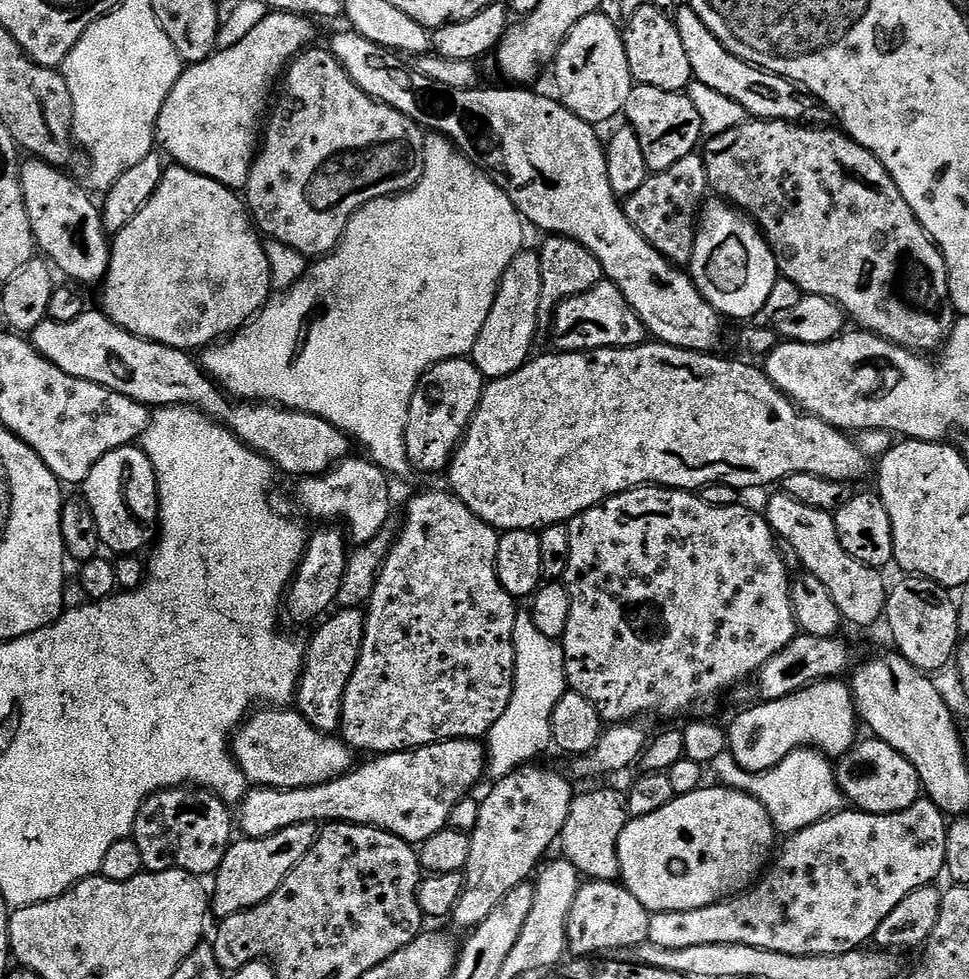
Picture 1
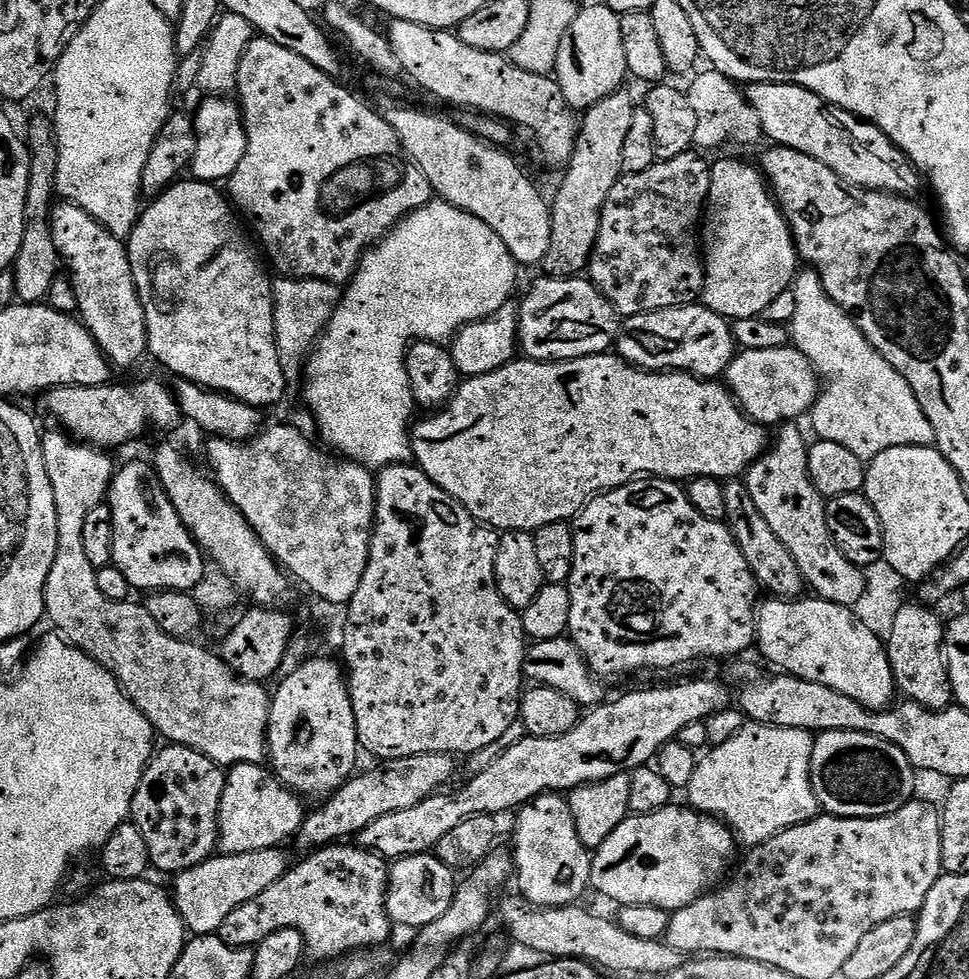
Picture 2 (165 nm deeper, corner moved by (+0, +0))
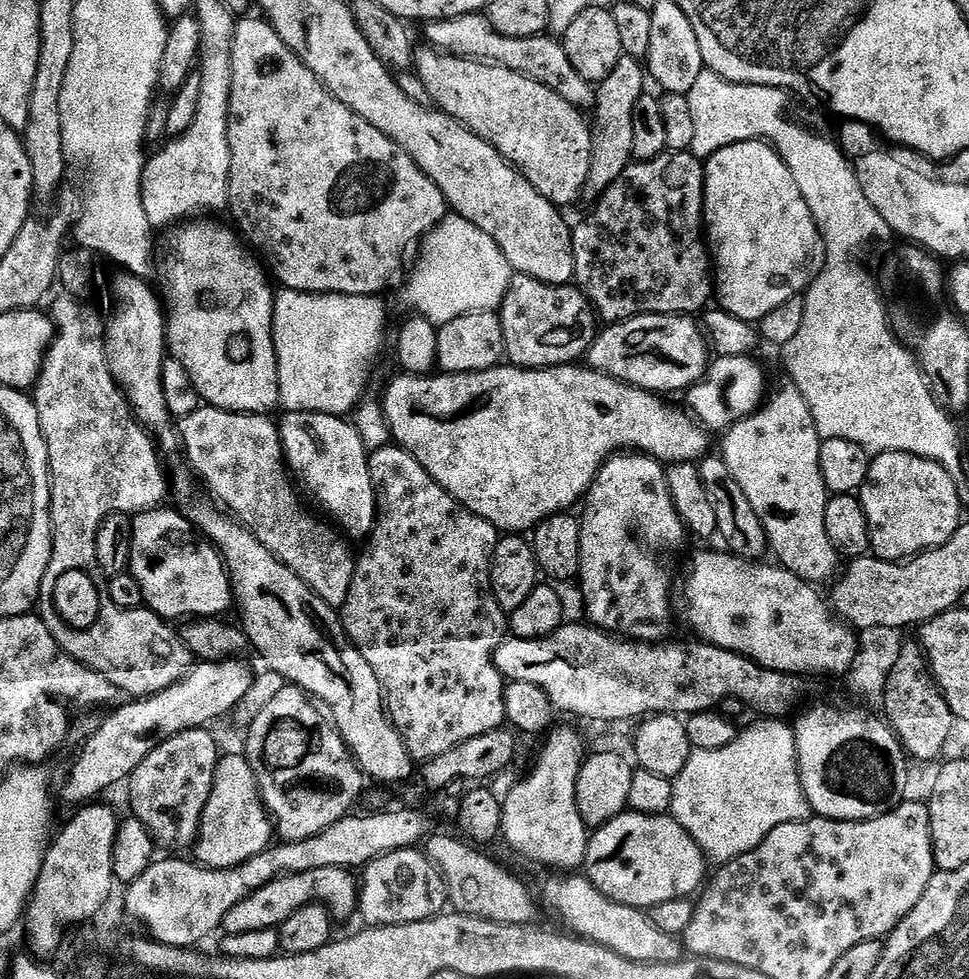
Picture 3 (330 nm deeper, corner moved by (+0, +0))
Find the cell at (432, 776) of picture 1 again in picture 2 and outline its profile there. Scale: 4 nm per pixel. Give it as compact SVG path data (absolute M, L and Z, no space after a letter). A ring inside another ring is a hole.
M233 764L224 778L224 793L220 803L219 851L226 856L250 854L267 848L280 848L299 833L306 815L305 801L276 777L264 764Z

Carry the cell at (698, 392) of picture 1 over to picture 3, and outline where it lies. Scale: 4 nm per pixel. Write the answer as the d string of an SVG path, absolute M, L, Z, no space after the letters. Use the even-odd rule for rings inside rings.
M569 362L559 368L518 368L515 366L497 366L487 368L485 372L453 372L451 374L399 374L388 384L384 392L382 407L388 419L388 431L391 439L401 448L405 448L416 461L426 469L434 479L449 492L464 508L468 508L476 516L486 518L504 534L528 534L546 518L567 513L576 499L583 497L591 488L600 473L600 467L610 456L617 455L618 450L639 450L661 462L681 464L683 460L699 461L709 451L709 433L695 419L670 412L663 404L661 397L645 388L635 388L633 384L624 384L613 376L598 372L595 368L577 366Z

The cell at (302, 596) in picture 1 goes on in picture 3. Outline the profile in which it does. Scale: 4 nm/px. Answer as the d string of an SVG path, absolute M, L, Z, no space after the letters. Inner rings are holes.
M234 660L220 663L193 663L190 671L176 684L153 692L151 696L132 698L112 712L96 728L96 733L84 744L84 749L72 764L72 777L64 784L64 800L68 804L84 806L95 796L103 794L115 784L123 785L128 777L142 766L142 762L162 742L186 730L208 728L215 720L231 717L250 690L254 674Z

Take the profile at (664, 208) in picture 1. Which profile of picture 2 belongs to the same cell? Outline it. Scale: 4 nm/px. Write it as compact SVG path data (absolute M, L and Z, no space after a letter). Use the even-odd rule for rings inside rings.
M689 150L641 172L621 175L600 215L600 233L586 272L621 317L681 308L701 299L704 257L698 233L712 181L709 161Z

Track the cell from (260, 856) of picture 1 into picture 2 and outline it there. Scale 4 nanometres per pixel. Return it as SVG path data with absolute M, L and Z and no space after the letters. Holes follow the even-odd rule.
M431 752L421 756L407 756L401 760L383 761L373 772L361 771L347 780L323 801L321 808L307 813L298 833L298 841L304 850L319 850L349 838L359 837L360 832L378 818L394 814L398 810L410 810L418 802L437 795L440 788L456 772L456 764L447 752Z

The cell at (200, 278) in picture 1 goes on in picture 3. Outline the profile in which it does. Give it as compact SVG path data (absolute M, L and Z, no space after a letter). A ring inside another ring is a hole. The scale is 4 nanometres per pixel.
M188 222L177 227L171 233L172 241L164 252L164 261L158 264L158 292L166 313L167 351L171 359L186 366L186 374L190 374L190 382L194 382L205 405L227 412L271 413L271 408L275 409L280 402L280 379L272 337L274 288L268 285L269 273L255 255L244 253L245 245L231 227L204 223L208 222Z

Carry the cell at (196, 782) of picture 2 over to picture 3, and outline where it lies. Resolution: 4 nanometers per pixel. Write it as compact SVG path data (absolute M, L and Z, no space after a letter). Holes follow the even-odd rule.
M195 728L174 734L174 738L155 748L126 781L131 815L150 830L161 849L191 849L195 845L206 802L210 802L216 764L222 755L210 733L208 728Z

